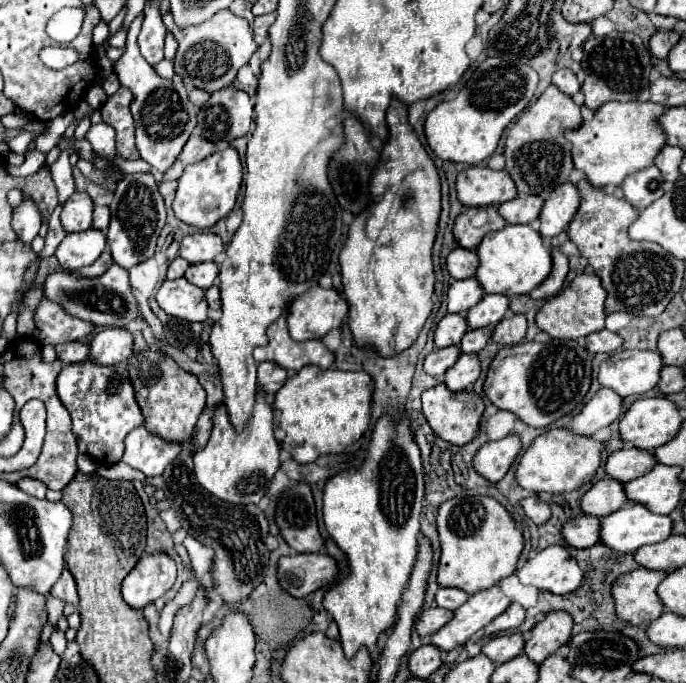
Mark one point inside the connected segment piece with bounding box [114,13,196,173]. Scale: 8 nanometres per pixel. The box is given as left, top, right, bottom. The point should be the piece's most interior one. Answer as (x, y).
(164, 116)

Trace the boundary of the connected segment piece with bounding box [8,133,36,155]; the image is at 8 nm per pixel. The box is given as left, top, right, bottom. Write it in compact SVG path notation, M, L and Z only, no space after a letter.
M22 133L22 135L14 137L14 139L10 139L10 141L8 141L8 147L10 147L10 151L12 151L12 153L24 155L24 153L26 153L26 147L28 147L28 143L30 143L32 139L36 139L36 135L30 135L30 133Z

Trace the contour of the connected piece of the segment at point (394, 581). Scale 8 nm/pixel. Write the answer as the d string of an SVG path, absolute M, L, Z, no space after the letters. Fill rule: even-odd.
M388 417L380 419L372 431L372 441L370 441L370 447L368 447L368 457L366 461L362 463L362 467L358 471L348 471L348 473L338 473L334 475L332 479L328 479L326 487L324 487L324 523L326 523L326 529L328 533L334 537L334 541L338 543L338 547L348 555L348 561L350 561L350 577L338 581L326 595L324 595L324 607L326 611L334 617L338 629L340 629L340 641L342 641L342 647L344 647L344 653L346 657L354 657L358 653L360 647L370 647L370 649L376 649L376 641L380 641L380 637L394 625L396 621L396 611L398 611L398 601L402 599L402 591L410 579L410 573L412 573L412 567L414 567L414 561L416 561L416 553L418 553L418 533L420 533L420 513L422 513L422 497L424 497L424 477L422 477L422 463L420 463L420 449L418 445L412 441L410 433L408 433L408 427L406 427L406 421L404 419L398 419L396 423L392 423Z

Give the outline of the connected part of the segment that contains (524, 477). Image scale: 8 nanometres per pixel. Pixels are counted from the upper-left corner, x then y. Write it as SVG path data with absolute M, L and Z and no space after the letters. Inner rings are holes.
M550 429L536 437L534 443L524 451L516 469L516 479L524 489L534 493L574 491L592 481L602 463L604 449L606 443L594 437L576 437L576 433L570 429Z

